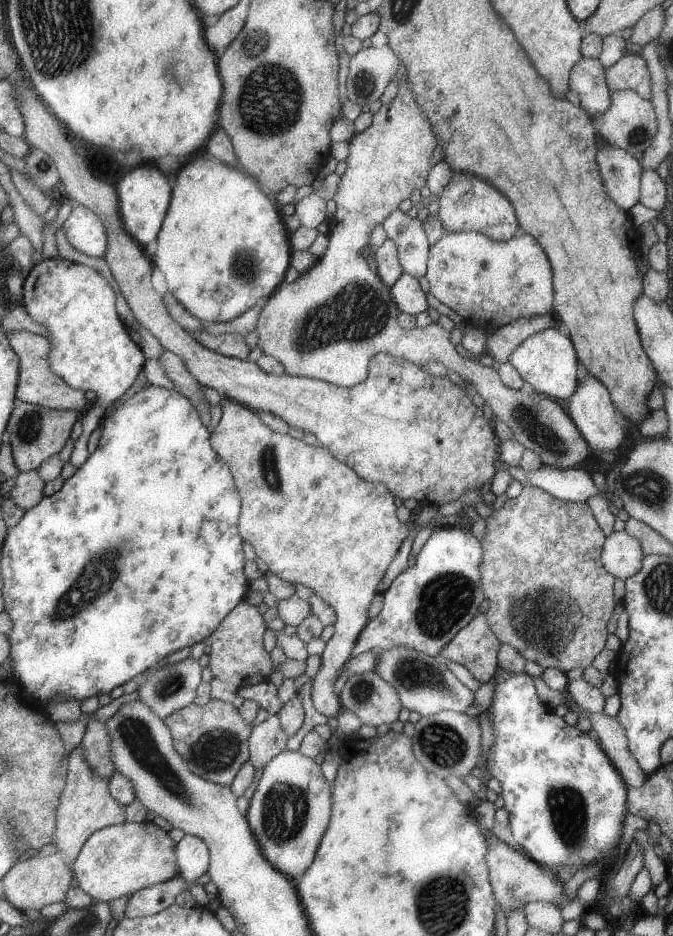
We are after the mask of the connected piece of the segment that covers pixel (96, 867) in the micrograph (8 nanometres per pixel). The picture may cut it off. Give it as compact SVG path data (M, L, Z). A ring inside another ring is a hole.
M153 821L123 823L95 831L71 863L76 884L83 887L97 902L113 902L125 894L165 882L179 874L177 843L167 831Z

